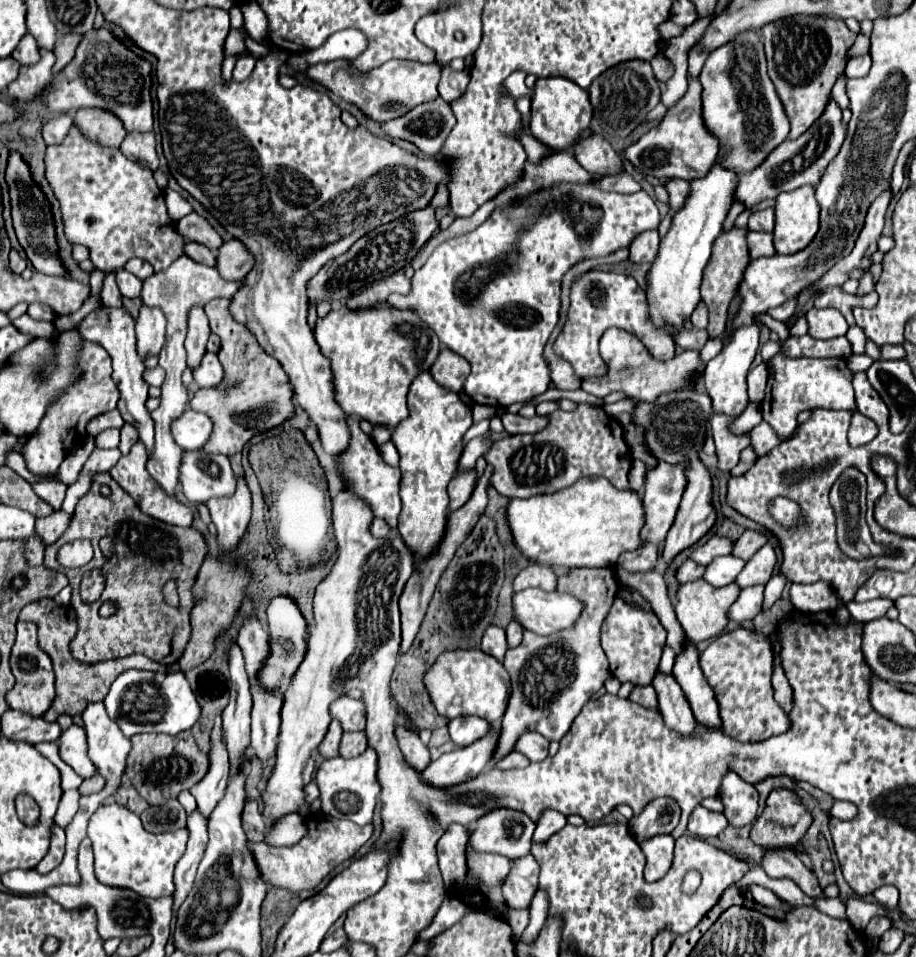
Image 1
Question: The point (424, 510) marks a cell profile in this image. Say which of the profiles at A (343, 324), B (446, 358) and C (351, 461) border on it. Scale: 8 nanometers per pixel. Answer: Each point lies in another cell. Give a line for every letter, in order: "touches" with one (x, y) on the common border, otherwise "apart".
A: touches (406, 398)
B: touches (441, 385)
C: touches (400, 498)

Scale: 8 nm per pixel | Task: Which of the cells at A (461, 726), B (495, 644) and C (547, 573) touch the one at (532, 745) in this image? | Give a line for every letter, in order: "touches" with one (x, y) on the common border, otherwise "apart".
A: apart
B: apart
C: apart

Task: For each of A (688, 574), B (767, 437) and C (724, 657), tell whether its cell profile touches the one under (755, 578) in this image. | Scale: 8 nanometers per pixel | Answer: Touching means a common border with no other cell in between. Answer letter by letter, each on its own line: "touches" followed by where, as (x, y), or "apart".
A: apart
B: apart
C: apart

